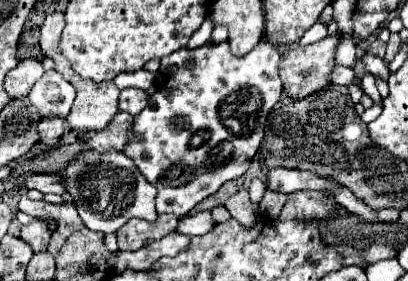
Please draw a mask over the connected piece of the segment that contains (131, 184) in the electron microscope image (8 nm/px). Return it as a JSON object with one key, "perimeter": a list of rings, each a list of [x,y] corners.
{"perimeter":[[[118,150],[110,152],[84,152],[78,154],[64,170],[66,200],[78,206],[82,222],[98,232],[118,232],[130,218],[142,218],[146,222],[156,220],[154,198],[156,188],[140,174],[140,170]]]}

